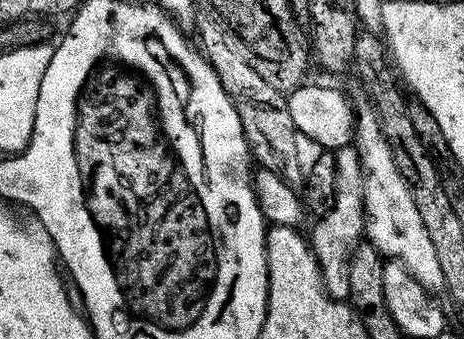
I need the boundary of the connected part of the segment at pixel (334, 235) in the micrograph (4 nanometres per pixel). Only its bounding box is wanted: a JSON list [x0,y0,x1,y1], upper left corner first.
[308,146,366,300]

